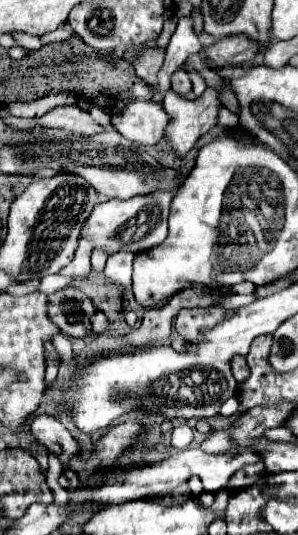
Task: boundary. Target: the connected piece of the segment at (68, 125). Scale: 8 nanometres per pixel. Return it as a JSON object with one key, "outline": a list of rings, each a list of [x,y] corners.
{"outline":[[[60,105],[44,113],[44,117],[32,117],[28,119],[30,127],[58,127],[70,133],[78,135],[96,135],[102,131],[102,127],[92,121],[92,117],[82,111],[78,105]]]}

